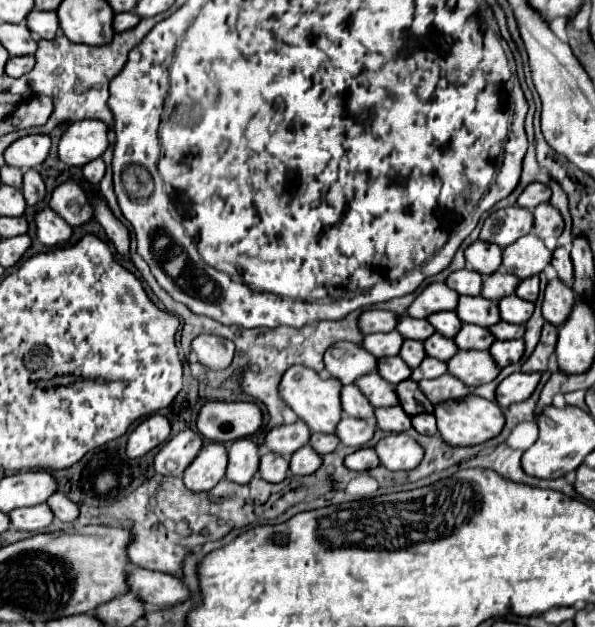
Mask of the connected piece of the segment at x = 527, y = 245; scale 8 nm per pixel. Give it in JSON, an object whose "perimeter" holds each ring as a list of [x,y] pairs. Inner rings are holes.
{"perimeter":[[[532,232],[504,248],[502,266],[506,272],[518,278],[530,278],[534,274],[540,274],[550,264],[550,260],[552,260],[552,252]]]}

